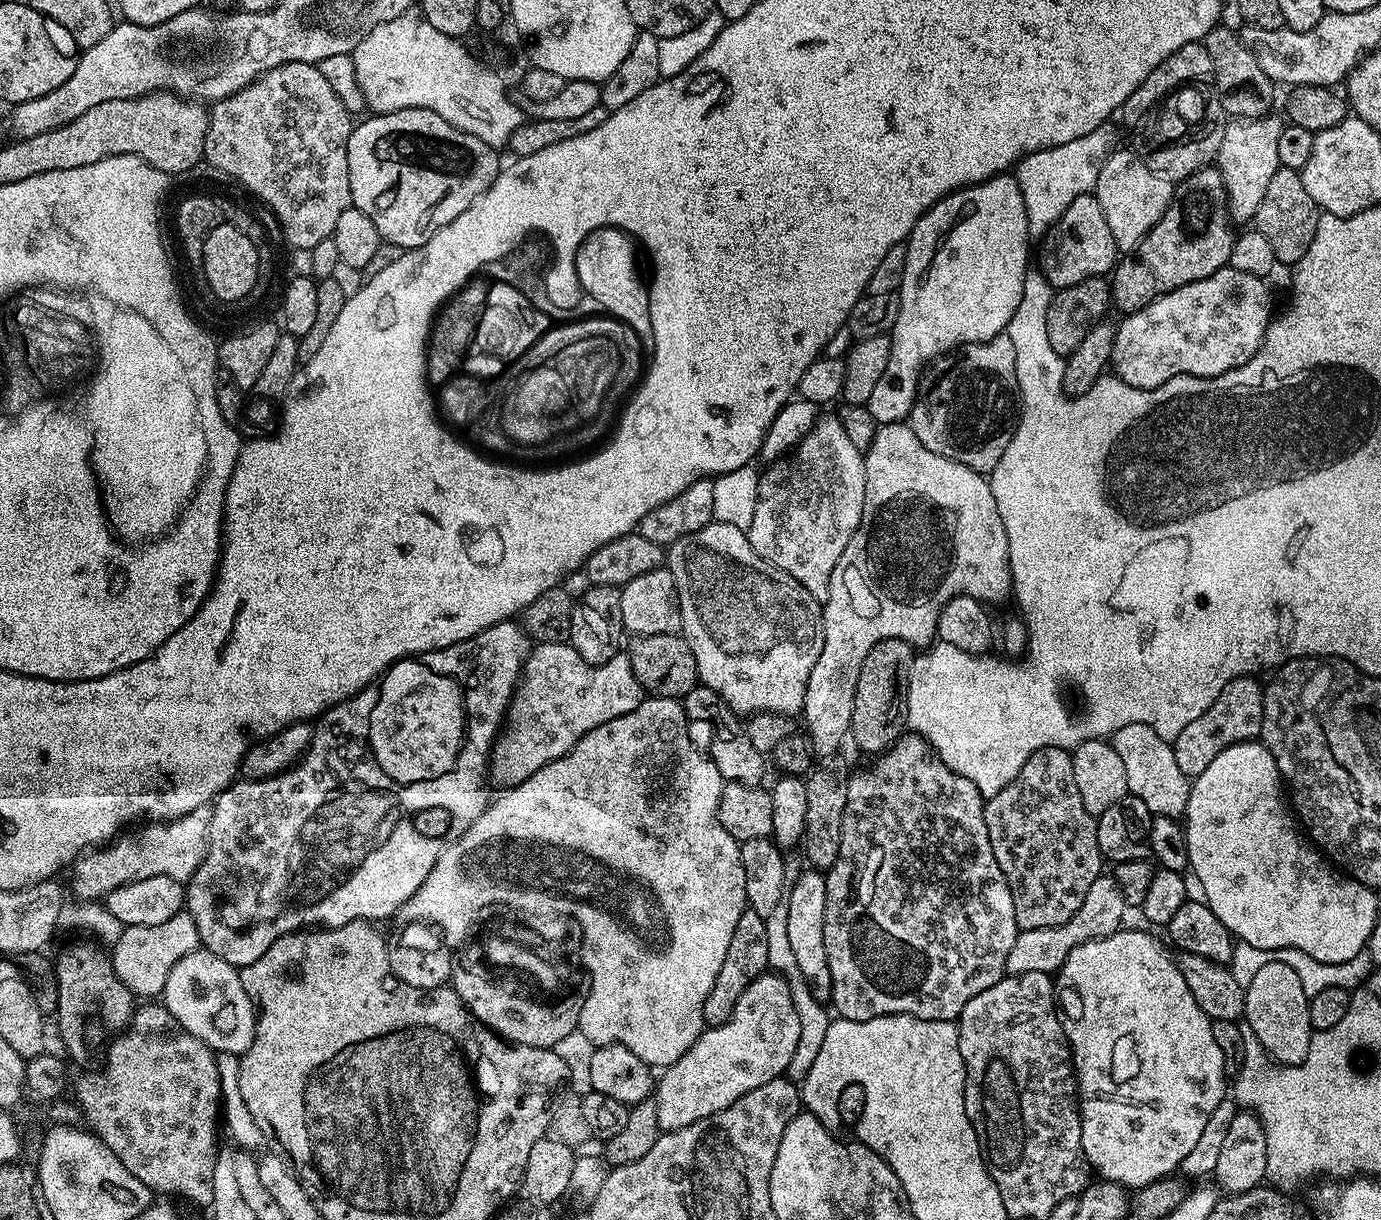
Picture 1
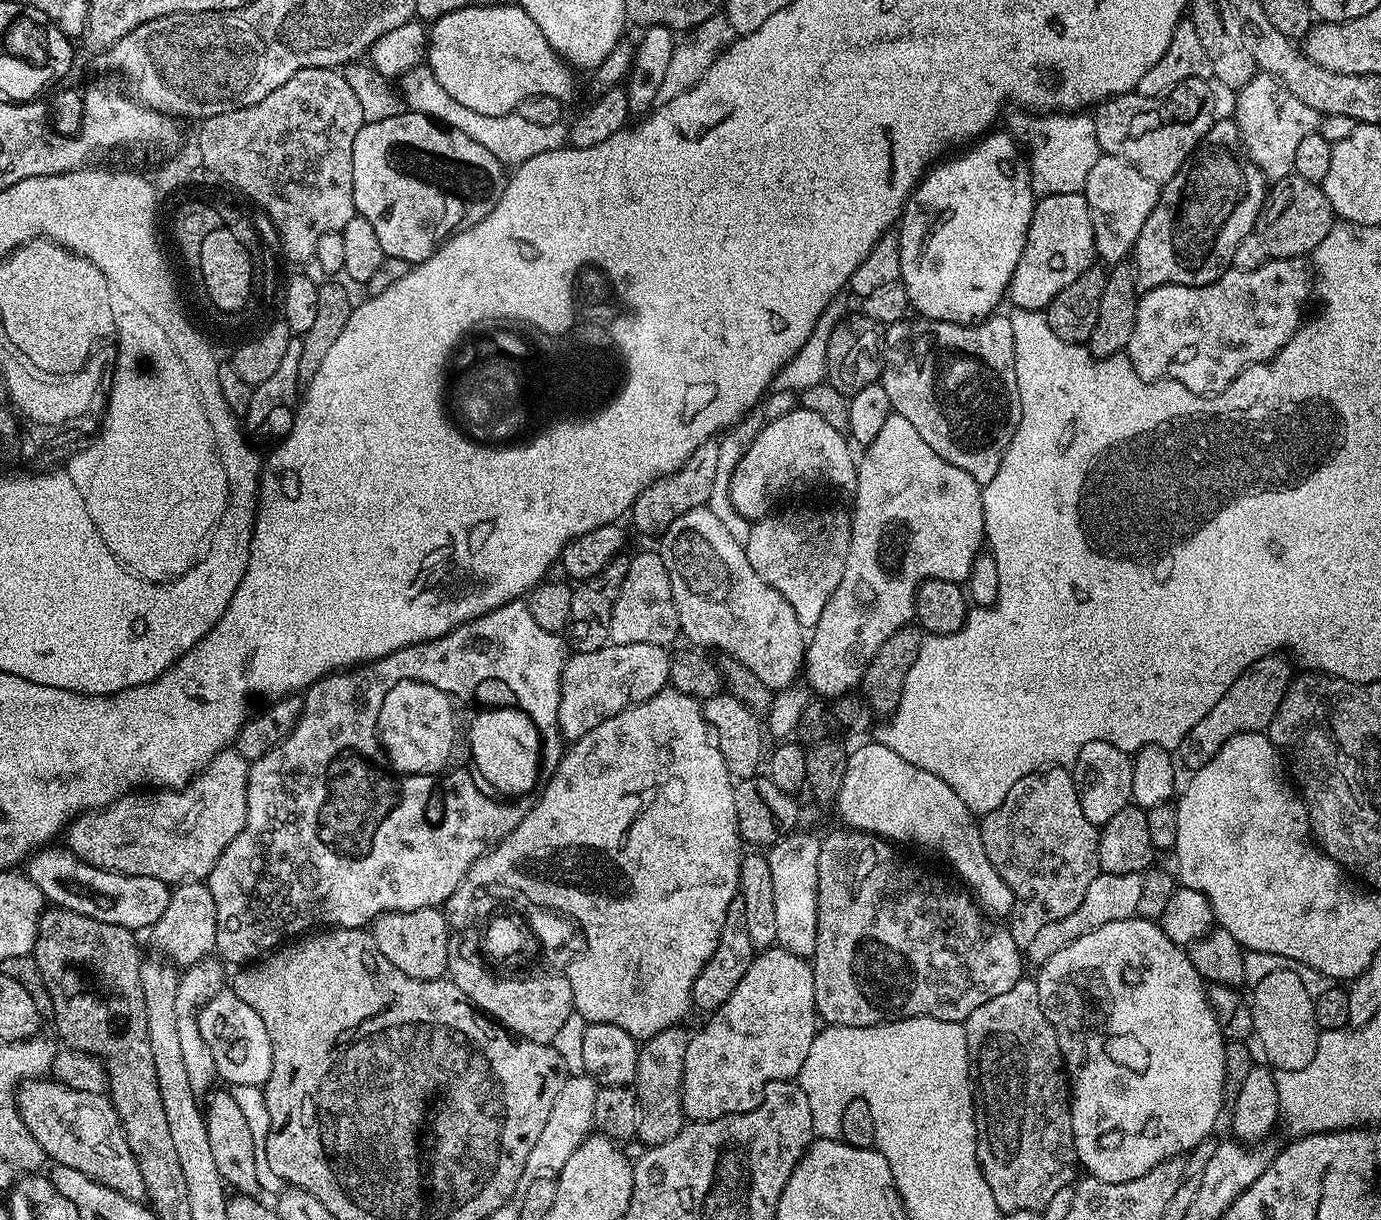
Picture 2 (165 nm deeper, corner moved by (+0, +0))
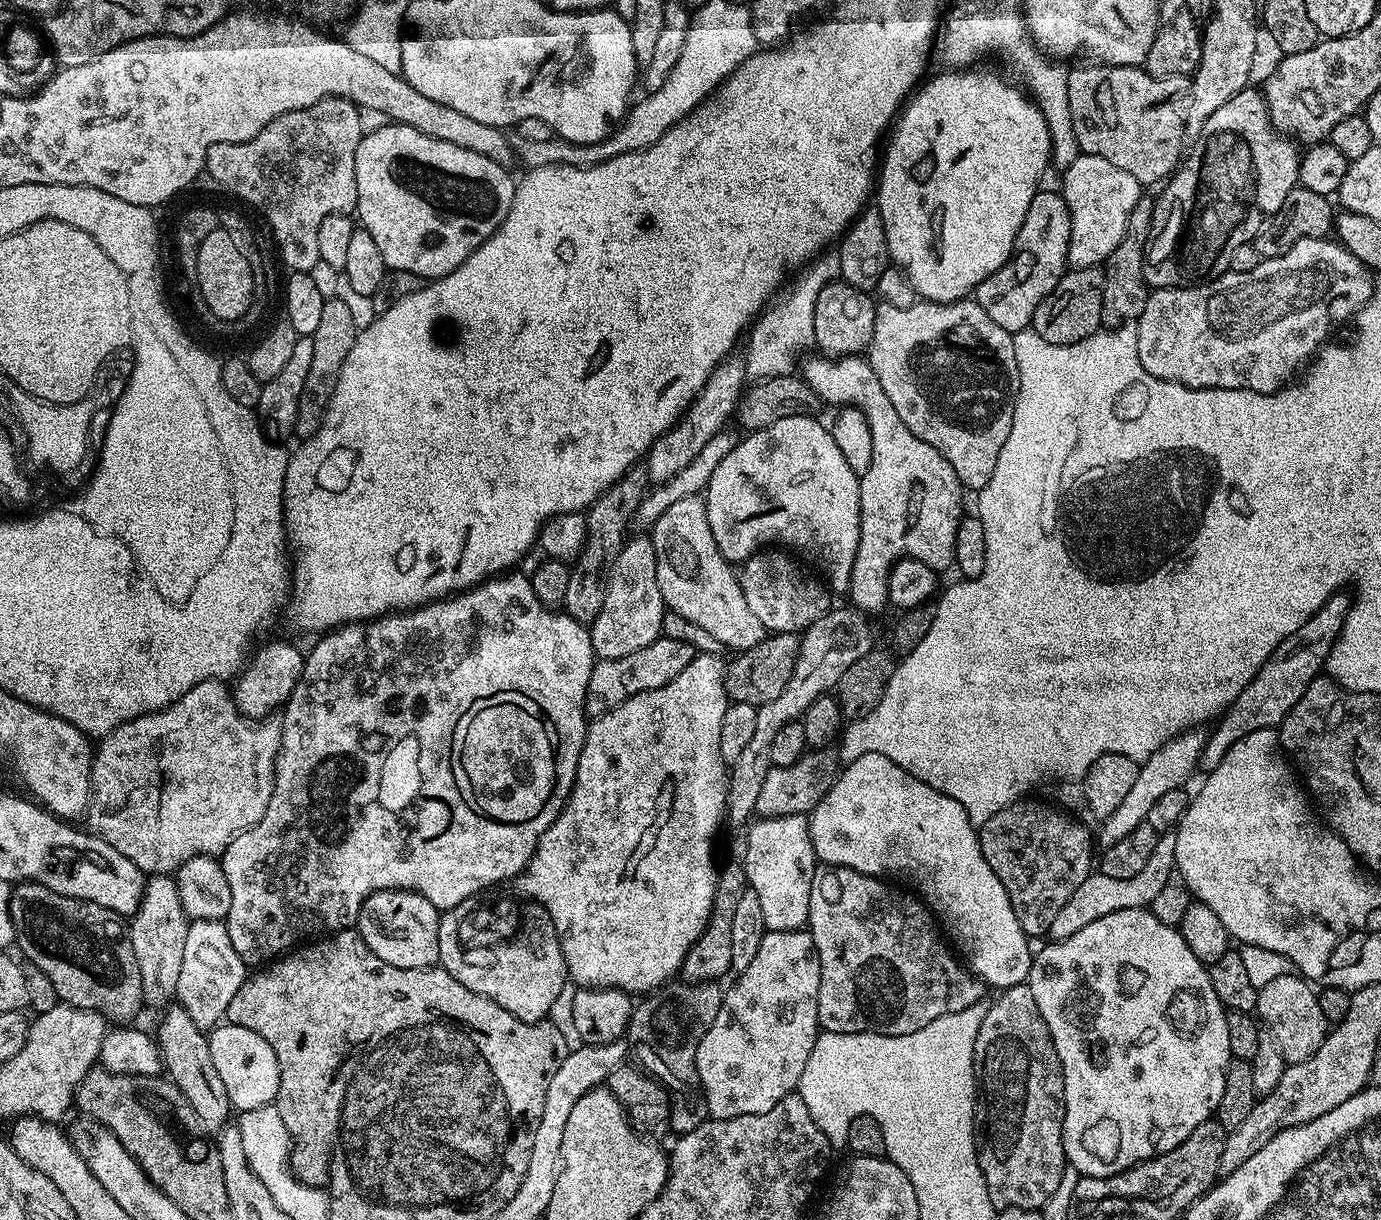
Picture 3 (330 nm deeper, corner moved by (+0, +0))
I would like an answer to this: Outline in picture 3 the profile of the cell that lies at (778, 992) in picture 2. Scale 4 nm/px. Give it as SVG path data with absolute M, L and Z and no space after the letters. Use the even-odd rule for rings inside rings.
M807 930L765 931L758 954L735 979L732 985L727 985L718 1018L714 1018L710 1030L702 1034L696 1055L702 1104L714 1120L766 1114L766 1110L774 1110L782 1098L793 1095L799 1089L806 1062L810 1062L810 1050L814 1050L814 1042L822 1031L818 1018L820 963L812 935Z

